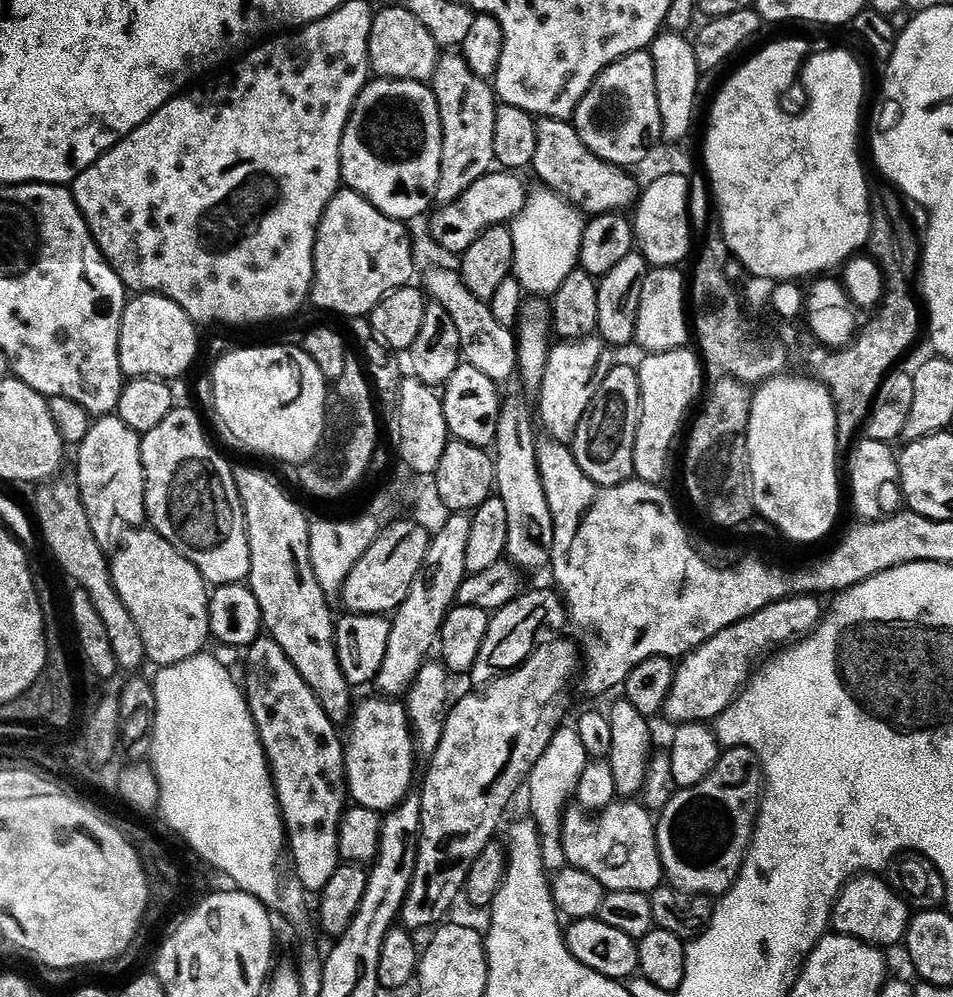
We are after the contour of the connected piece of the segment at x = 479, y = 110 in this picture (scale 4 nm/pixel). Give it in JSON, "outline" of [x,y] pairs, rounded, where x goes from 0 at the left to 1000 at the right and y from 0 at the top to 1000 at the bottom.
{"outline":[[[463,55],[455,73],[455,91],[462,104],[466,127],[466,158],[462,168],[462,182],[456,204],[474,205],[502,179],[511,177],[520,164],[520,109],[523,97],[517,85],[507,76],[499,76],[486,55]]]}

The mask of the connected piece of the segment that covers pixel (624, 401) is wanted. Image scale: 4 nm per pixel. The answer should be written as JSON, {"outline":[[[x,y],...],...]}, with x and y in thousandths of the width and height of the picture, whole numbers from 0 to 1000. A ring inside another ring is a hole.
{"outline":[[[655,363],[636,375],[636,383],[627,387],[619,411],[611,419],[602,438],[604,460],[613,467],[618,477],[630,483],[650,483],[664,480],[665,445],[672,426],[672,374]]]}

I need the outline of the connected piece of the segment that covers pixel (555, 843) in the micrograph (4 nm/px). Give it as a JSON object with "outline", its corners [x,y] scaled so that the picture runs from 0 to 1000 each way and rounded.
{"outline":[[[589,729],[581,736],[577,748],[565,760],[565,764],[559,768],[557,776],[552,783],[552,795],[558,801],[558,814],[566,832],[571,849],[571,866],[579,869],[587,868],[588,862],[594,859],[592,850],[592,824],[594,821],[594,811],[597,809],[596,801],[603,799],[607,794],[611,772],[615,772],[619,763],[619,755],[608,733],[603,729]]]}

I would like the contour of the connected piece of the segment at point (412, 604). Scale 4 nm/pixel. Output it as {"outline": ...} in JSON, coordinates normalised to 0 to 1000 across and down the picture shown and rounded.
{"outline":[[[490,513],[474,514],[471,519],[452,539],[443,572],[439,572],[439,580],[434,580],[434,588],[430,588],[426,604],[422,604],[410,619],[411,631],[405,644],[405,660],[401,660],[397,679],[400,693],[424,696],[432,689],[443,668],[450,665],[452,658],[449,657],[453,649],[459,649],[462,633],[466,631],[466,621],[480,605],[483,589],[492,577],[489,550],[493,548],[496,519]]]}

